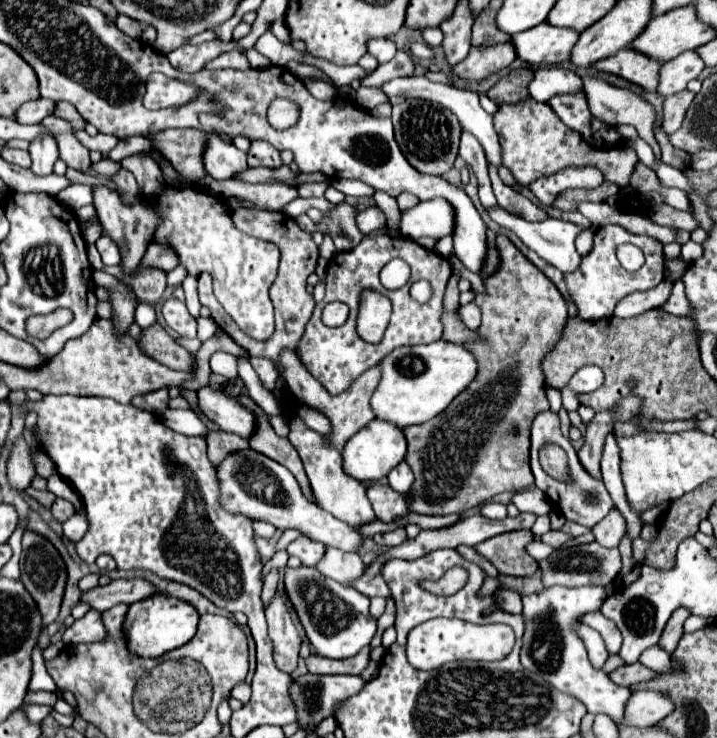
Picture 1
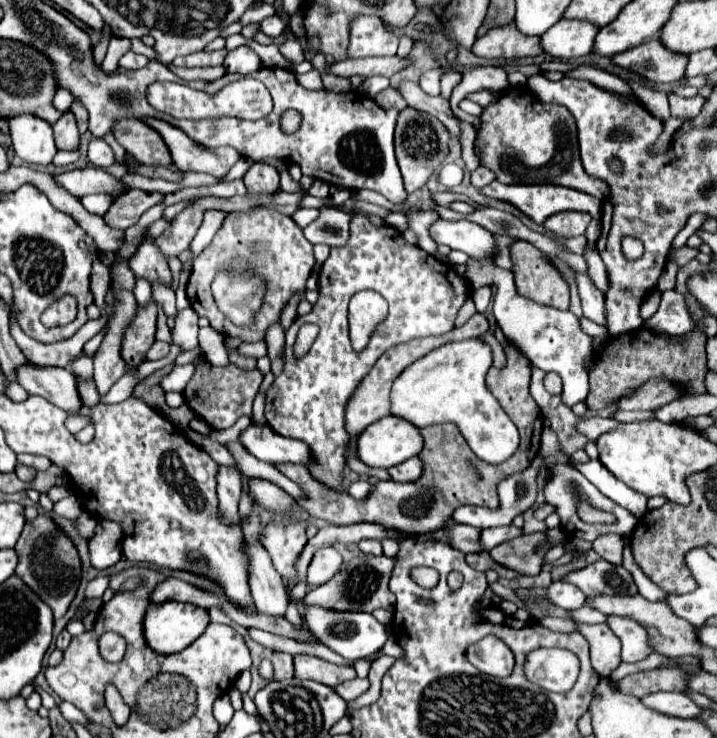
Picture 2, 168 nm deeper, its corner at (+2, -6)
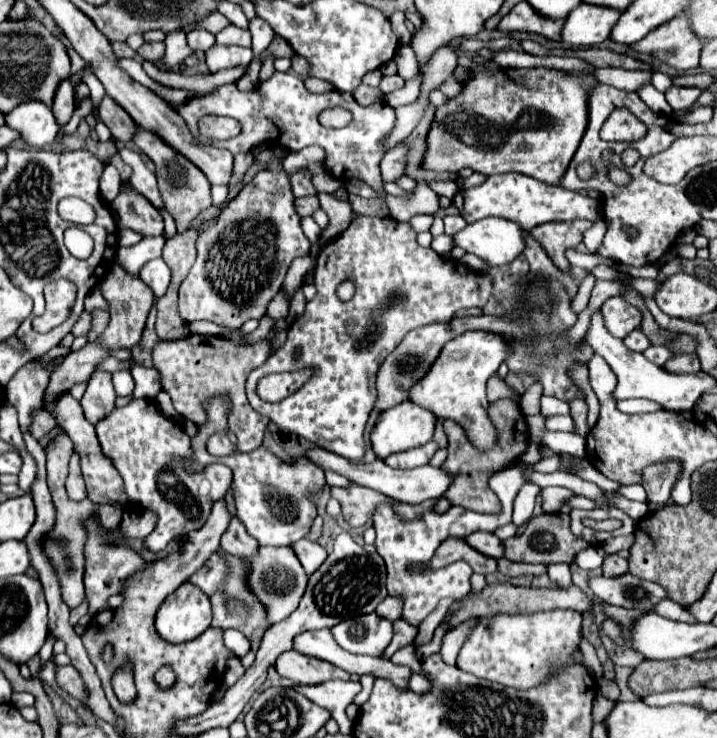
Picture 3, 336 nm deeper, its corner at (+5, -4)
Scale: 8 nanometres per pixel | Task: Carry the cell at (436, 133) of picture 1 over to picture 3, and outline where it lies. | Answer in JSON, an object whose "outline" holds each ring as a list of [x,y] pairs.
{"outline":[[[401,141],[381,161],[383,181],[395,183],[399,177],[405,175],[405,167],[407,167],[407,145]]]}

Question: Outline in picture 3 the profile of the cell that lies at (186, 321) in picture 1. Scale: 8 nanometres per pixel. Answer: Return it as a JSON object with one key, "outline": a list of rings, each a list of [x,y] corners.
{"outline":[[[151,259],[149,263],[143,265],[139,277],[147,287],[151,287],[155,297],[163,297],[171,281],[171,269],[165,265],[163,259]]]}

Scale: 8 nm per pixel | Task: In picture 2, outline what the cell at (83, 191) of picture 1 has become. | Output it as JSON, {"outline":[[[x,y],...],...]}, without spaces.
{"outline":[[[86,195],[86,197],[80,199],[80,203],[84,205],[84,209],[88,213],[106,215],[106,211],[110,209],[110,205],[114,203],[114,197],[110,197],[110,195]]]}

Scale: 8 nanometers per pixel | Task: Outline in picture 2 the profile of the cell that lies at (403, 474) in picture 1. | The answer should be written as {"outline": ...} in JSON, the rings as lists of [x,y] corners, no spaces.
{"outline":[[[410,457],[404,463],[398,463],[398,465],[390,467],[388,473],[390,473],[392,481],[400,481],[400,483],[414,481],[422,475],[422,461],[420,461],[420,457]]]}

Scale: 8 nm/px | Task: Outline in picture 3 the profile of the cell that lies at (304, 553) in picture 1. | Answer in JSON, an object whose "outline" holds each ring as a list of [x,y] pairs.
{"outline":[[[211,399],[205,403],[207,423],[199,427],[199,433],[191,439],[195,455],[191,461],[181,461],[189,471],[199,471],[209,463],[223,463],[233,471],[233,495],[237,503],[237,517],[245,525],[247,533],[259,541],[259,545],[289,545],[303,539],[315,517],[317,507],[315,501],[321,495],[321,487],[325,485],[323,469],[315,467],[311,461],[297,457],[295,465],[285,465],[265,447],[259,447],[251,453],[233,453],[225,457],[209,455],[207,439],[219,431],[227,431],[227,411],[229,403],[225,399]]]}

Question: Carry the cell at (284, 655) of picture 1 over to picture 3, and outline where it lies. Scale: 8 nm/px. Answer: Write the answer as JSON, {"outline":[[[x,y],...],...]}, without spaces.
{"outline":[[[233,517],[231,525],[227,527],[227,531],[221,537],[221,549],[227,555],[239,557],[239,559],[253,559],[259,551],[259,543],[255,541],[255,537],[251,537],[245,531],[243,523],[237,517]]]}

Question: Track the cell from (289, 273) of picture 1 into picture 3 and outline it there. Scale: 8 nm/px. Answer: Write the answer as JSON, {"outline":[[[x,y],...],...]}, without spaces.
{"outline":[[[259,171],[219,215],[219,221],[199,235],[197,261],[179,287],[183,321],[207,319],[239,329],[247,319],[263,317],[293,259],[309,255],[311,243],[301,231],[293,199],[285,171]]]}

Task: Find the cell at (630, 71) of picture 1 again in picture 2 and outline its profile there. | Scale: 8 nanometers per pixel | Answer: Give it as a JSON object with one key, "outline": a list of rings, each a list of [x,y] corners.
{"outline":[[[658,37],[632,47],[614,57],[614,63],[626,67],[652,83],[674,83],[684,77],[688,55],[670,51]]]}

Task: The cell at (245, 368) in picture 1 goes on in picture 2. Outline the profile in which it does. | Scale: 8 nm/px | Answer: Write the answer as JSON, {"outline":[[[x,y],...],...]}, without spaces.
{"outline":[[[212,327],[199,329],[199,346],[202,348],[206,359],[209,359],[213,365],[224,366],[230,363],[223,341],[224,336]]]}

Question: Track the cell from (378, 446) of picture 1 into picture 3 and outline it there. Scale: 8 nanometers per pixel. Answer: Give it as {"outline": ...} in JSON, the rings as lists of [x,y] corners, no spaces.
{"outline":[[[403,401],[397,407],[383,411],[371,431],[371,445],[379,459],[409,451],[431,441],[435,417],[427,409]]]}

